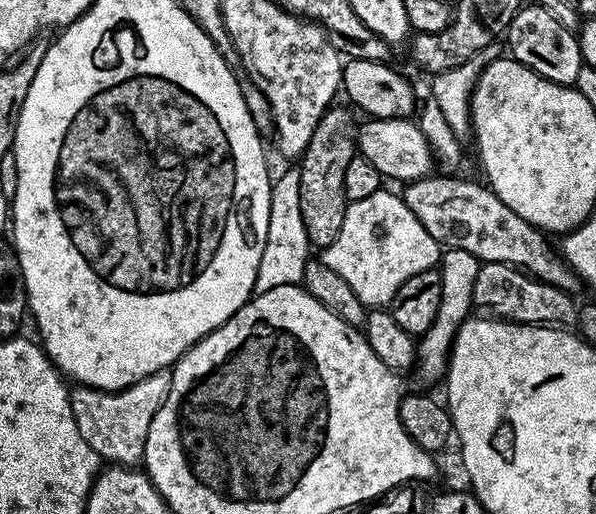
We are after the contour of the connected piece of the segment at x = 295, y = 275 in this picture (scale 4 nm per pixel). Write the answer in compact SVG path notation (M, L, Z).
M297 166L274 179L270 192L269 231L266 232L265 249L261 254L253 292L264 294L275 287L298 285L304 276L311 252L308 234L301 217L300 170Z

